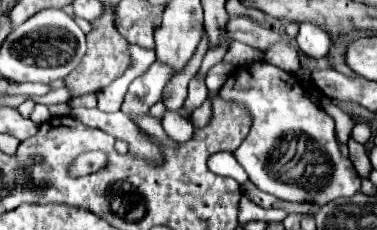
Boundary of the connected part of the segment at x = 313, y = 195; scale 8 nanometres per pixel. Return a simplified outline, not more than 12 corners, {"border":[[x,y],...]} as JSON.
{"border":[[260,61],[218,95],[252,127],[234,157],[284,201],[360,191],[334,119]]}

